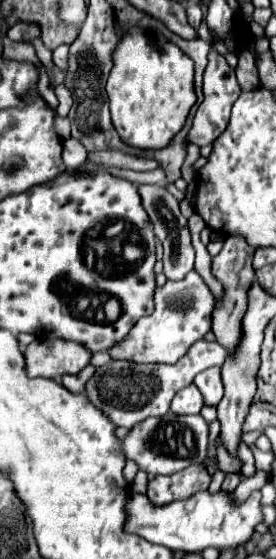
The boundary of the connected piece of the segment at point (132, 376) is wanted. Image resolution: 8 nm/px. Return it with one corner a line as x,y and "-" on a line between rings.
199,340
175,364
139,364
131,360
111,360
109,364
99,366
95,370
95,374
85,386
85,394
91,404
97,406
115,426
133,428
139,420
145,420
147,416
167,414
171,398
181,388
191,384
199,372
211,366
221,366
225,356
227,352
223,352
219,344

